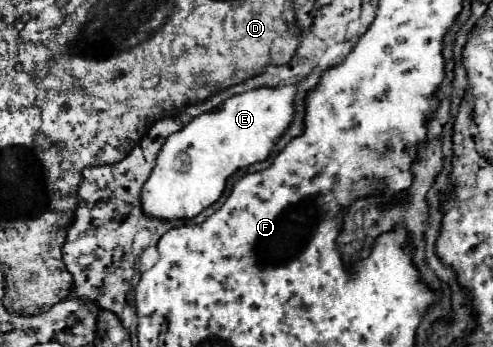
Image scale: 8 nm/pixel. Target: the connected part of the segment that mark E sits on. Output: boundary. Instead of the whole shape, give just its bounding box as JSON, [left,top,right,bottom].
[141,85,295,219]

